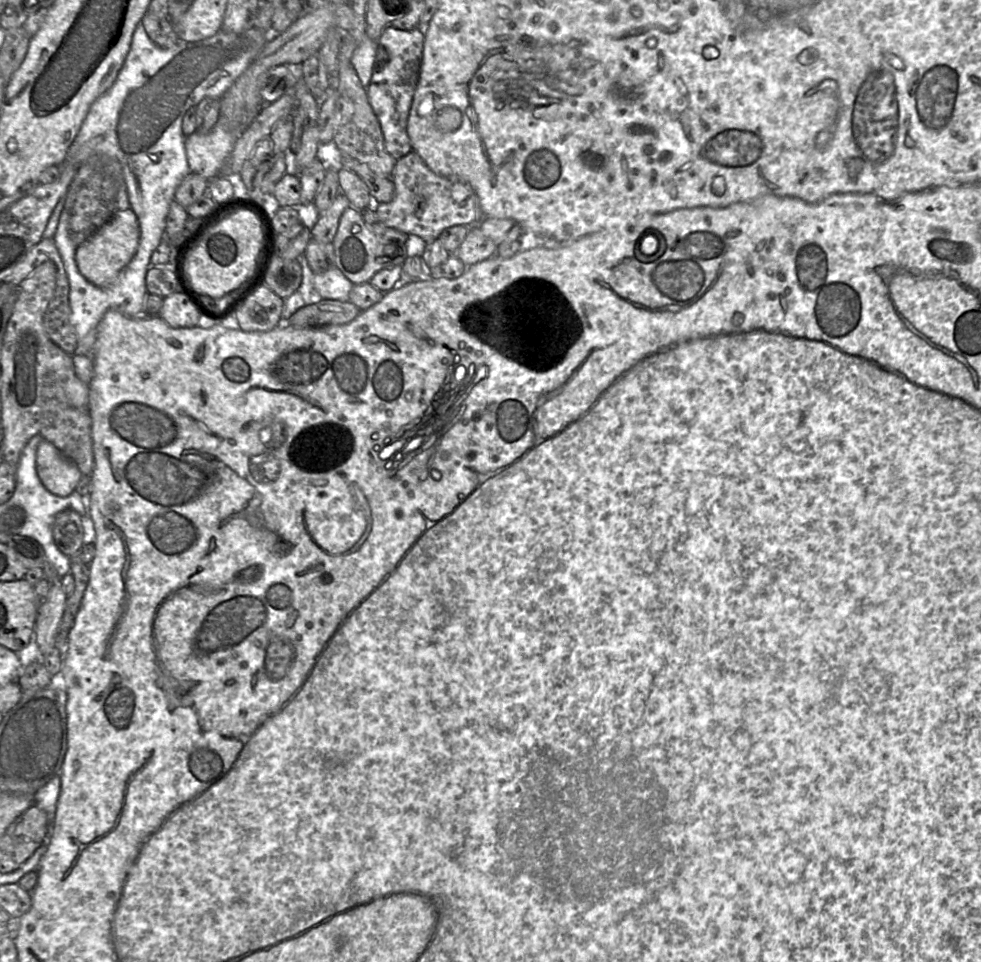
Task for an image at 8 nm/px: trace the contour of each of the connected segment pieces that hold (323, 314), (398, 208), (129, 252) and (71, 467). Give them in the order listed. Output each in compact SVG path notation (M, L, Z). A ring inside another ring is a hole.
M322 299L305 305L290 316L287 324L294 328L319 328L350 322L360 313L360 309L350 301Z
M415 151L396 160L391 178L395 185L393 200L374 204L379 220L408 235L417 235L427 244L437 239L448 227L472 227L484 218L479 199L468 182L434 173Z
M116 210L102 227L77 247L75 260L80 273L98 287L112 285L134 257L139 239L139 222L133 210Z
M44 438L36 455L37 474L44 487L57 496L69 496L82 478L77 465Z

